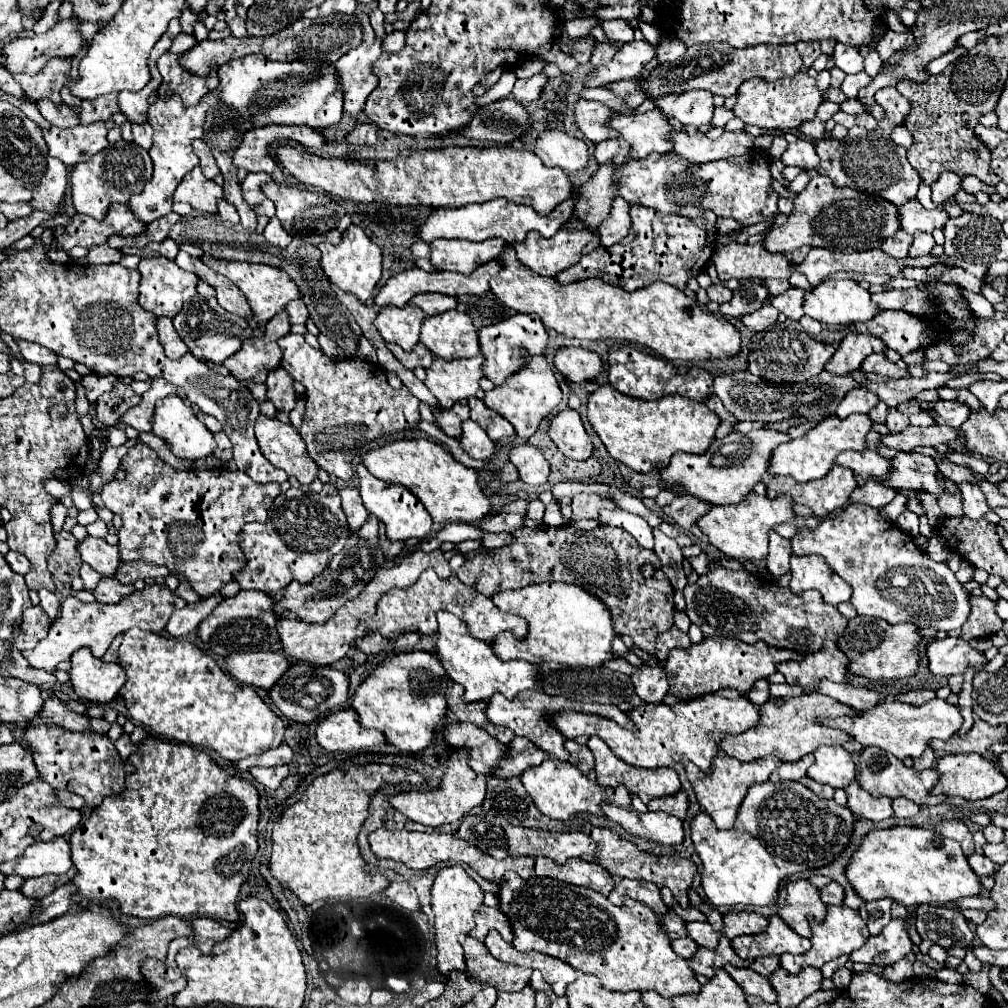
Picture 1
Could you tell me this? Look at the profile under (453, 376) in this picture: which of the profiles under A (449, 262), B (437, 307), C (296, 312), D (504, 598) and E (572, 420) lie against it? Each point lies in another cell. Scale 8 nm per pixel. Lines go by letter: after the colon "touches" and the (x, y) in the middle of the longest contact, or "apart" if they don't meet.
A: apart
B: apart
C: apart
D: apart
E: apart

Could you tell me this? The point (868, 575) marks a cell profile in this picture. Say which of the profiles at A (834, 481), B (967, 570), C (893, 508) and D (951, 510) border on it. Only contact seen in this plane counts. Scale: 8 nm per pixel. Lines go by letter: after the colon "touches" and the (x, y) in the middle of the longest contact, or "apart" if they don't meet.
A: touches (833, 512)
B: touches (957, 579)
C: touches (885, 518)
D: apart

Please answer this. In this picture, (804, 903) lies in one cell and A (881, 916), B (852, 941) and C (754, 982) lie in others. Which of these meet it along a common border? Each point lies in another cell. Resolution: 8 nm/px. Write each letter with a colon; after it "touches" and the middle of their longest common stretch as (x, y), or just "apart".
A: apart
B: touches (817, 921)
C: apart

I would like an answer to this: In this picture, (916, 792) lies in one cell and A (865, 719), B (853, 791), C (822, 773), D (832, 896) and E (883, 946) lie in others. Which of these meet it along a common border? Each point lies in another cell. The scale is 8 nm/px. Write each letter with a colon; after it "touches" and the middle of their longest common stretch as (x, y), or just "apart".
A: touches (886, 751)
B: touches (870, 793)
C: touches (856, 768)
D: apart
E: apart

